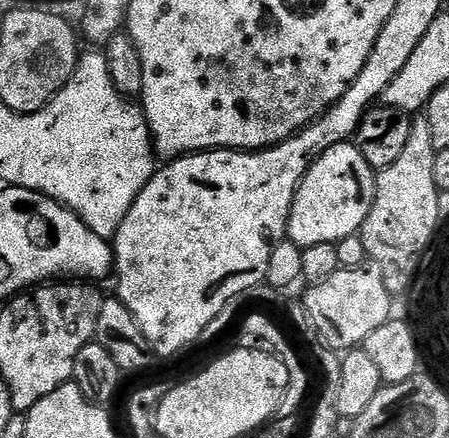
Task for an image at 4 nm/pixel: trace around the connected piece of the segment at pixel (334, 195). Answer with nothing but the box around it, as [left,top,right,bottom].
[287,141,376,247]

